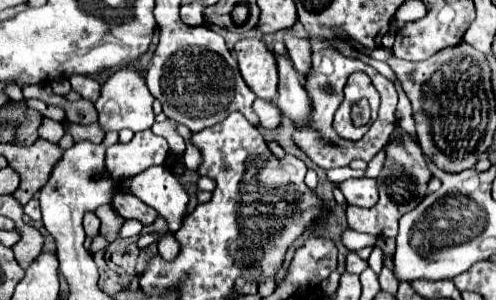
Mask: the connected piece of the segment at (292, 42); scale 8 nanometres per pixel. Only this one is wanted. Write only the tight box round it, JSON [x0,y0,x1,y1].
[285,34,311,76]

